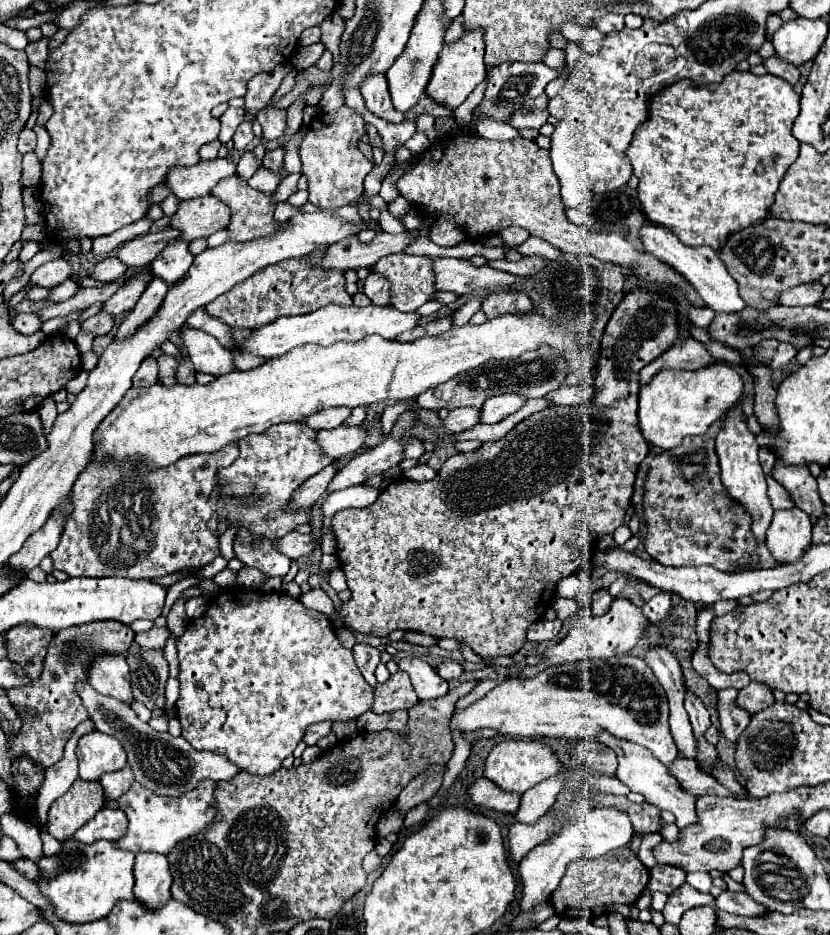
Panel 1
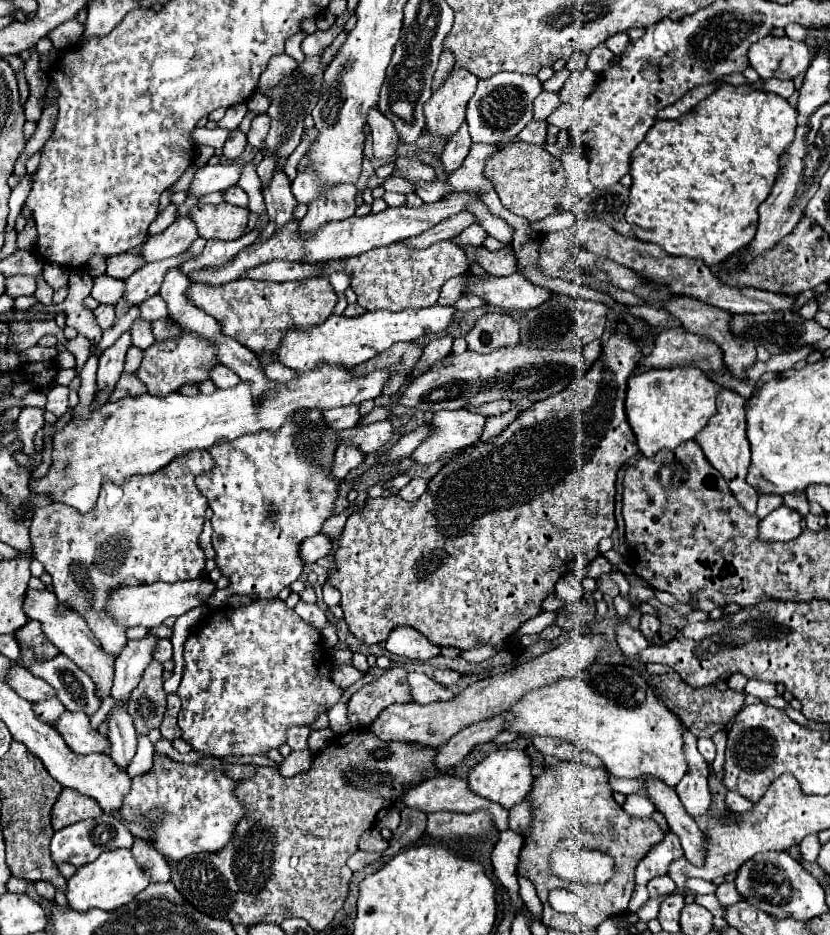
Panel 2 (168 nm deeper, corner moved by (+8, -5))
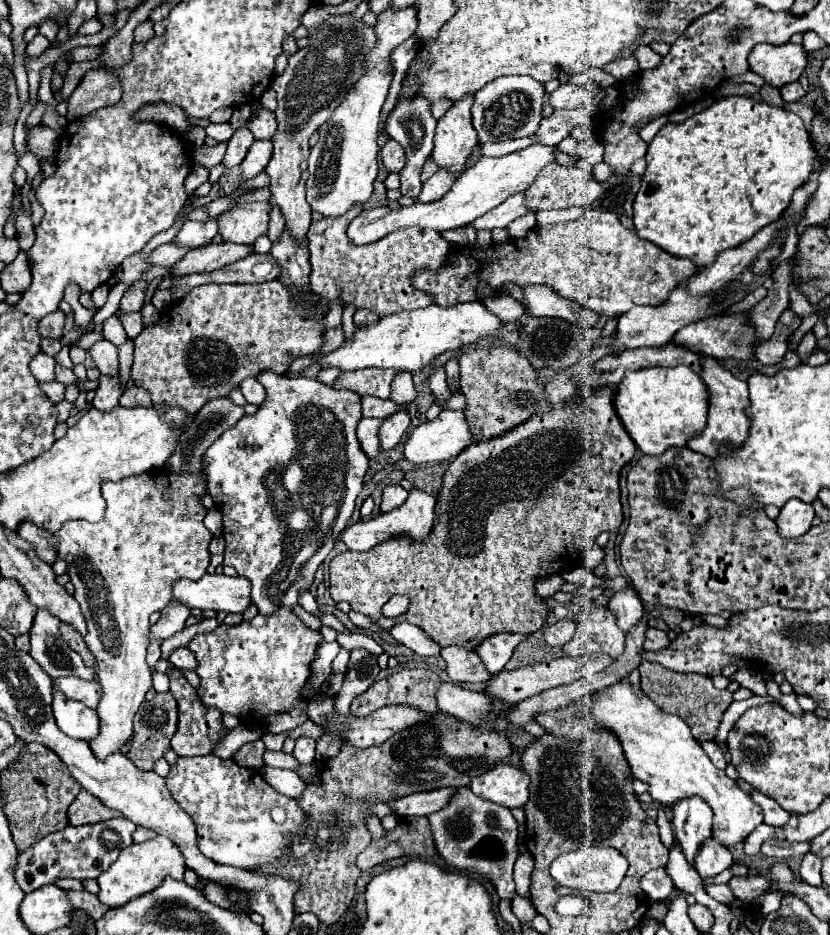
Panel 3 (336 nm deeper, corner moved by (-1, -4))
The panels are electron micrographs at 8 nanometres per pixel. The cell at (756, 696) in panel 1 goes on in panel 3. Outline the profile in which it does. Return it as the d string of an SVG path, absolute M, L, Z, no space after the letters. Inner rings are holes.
M642 662L638 666L638 670L640 670L640 676L642 676L640 688L664 712L674 712L680 718L684 718L690 724L692 734L694 734L694 738L698 742L714 740L716 738L720 722L722 722L722 716L728 710L728 706L734 702L730 690L714 688L710 676L704 676L704 674L682 674L682 672L668 670L664 666L660 666L660 664L654 664L654 662Z

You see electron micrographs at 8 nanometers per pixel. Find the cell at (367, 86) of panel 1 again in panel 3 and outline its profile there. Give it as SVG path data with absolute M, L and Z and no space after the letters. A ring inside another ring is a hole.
M388 138L388 142L384 144L384 148L380 150L380 158L384 162L384 166L390 170L390 172L400 172L400 168L406 164L406 156L404 156L404 148Z

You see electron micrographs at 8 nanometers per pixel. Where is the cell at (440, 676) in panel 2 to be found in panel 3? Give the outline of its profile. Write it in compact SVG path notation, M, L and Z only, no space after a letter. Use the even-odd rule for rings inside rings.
M448 646L440 654L448 664L446 672L452 682L486 682L490 678L476 652L460 646Z

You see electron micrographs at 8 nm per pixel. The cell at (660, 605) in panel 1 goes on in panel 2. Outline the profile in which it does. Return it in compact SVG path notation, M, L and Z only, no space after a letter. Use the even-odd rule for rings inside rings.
M643 615L641 617L641 627L639 627L639 631L645 635L645 639L653 639L657 633L659 633L659 619L657 617L653 617L653 615Z

